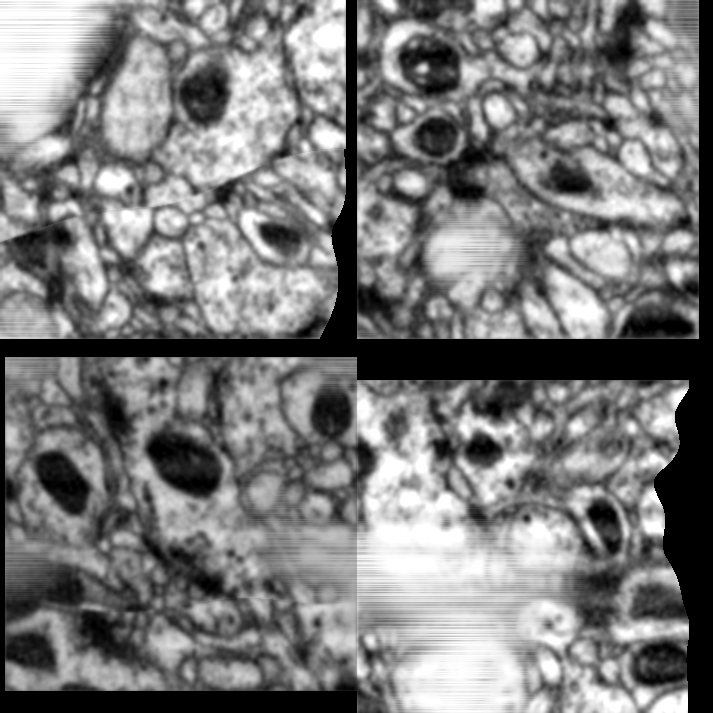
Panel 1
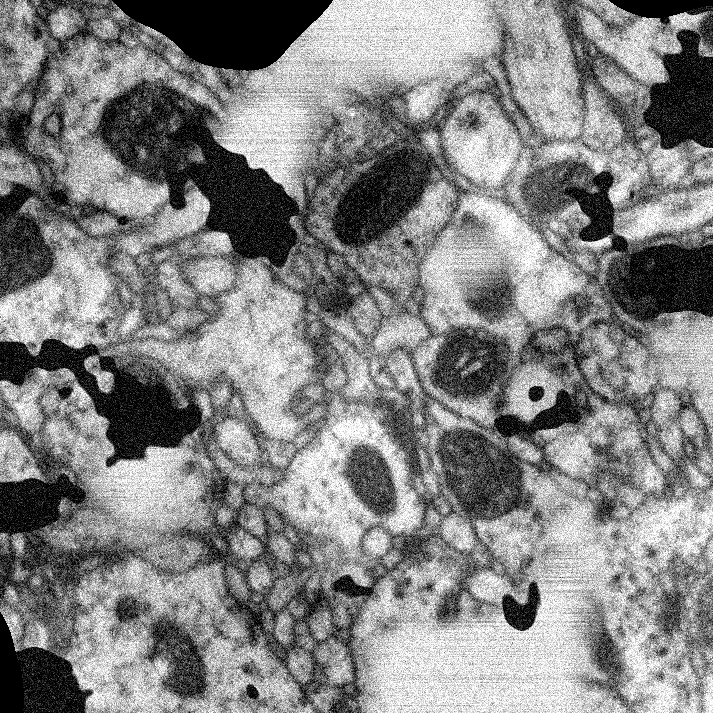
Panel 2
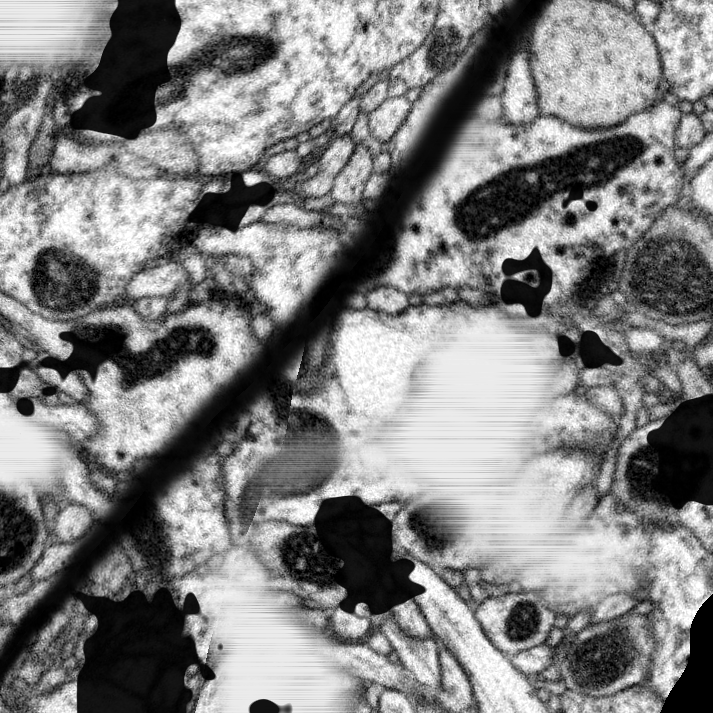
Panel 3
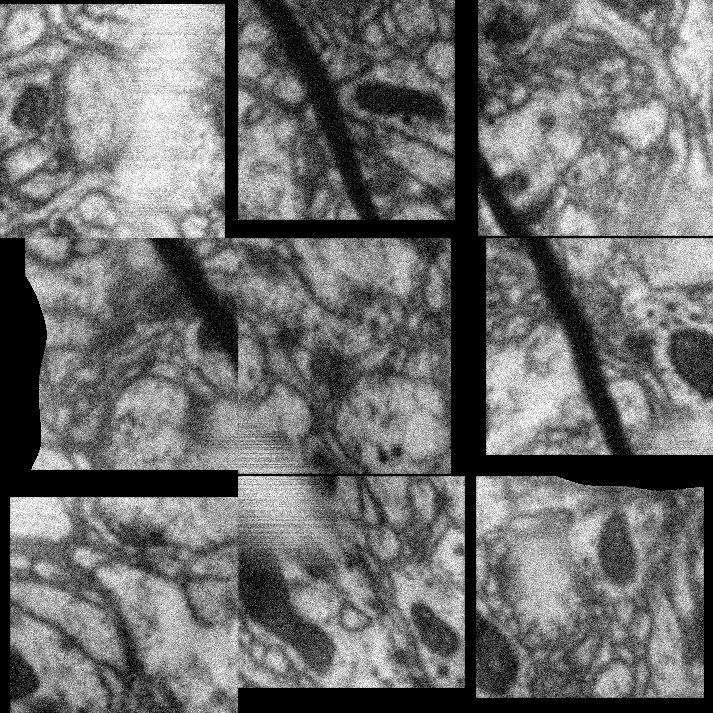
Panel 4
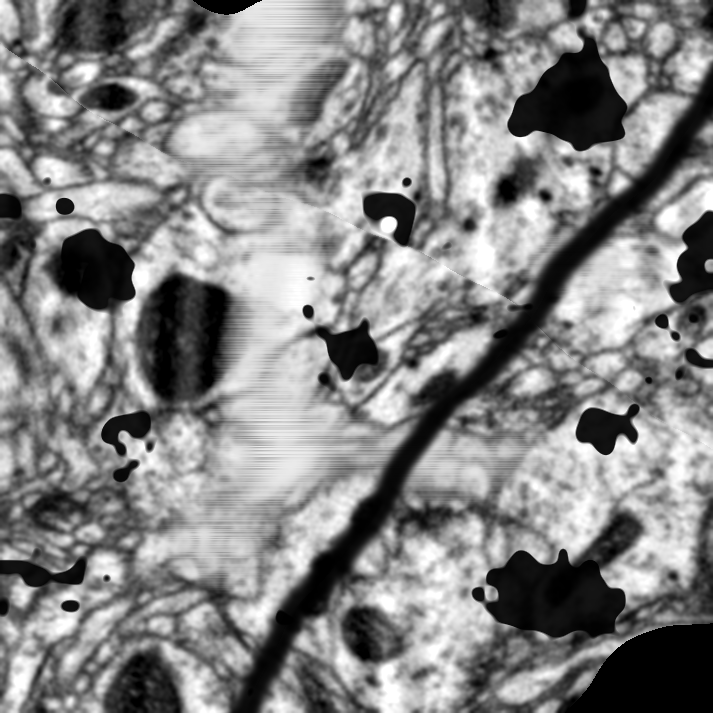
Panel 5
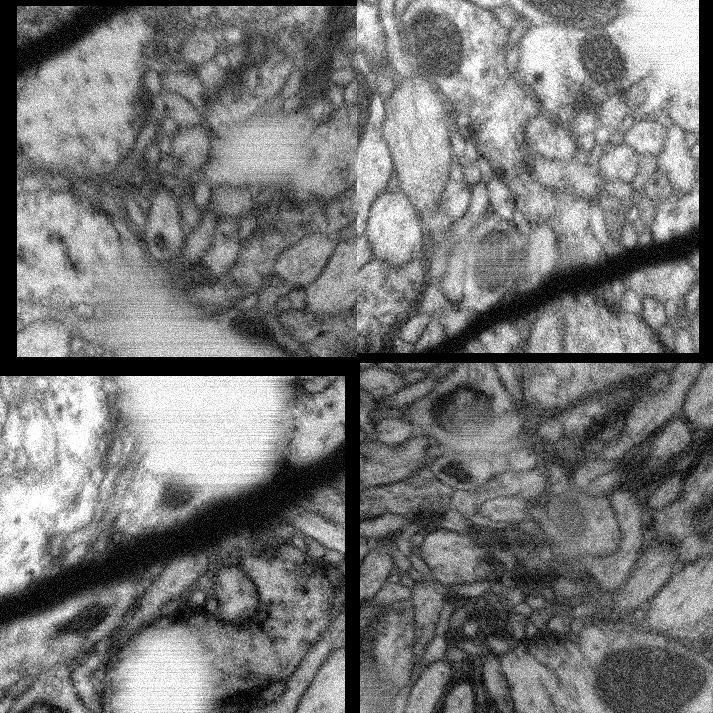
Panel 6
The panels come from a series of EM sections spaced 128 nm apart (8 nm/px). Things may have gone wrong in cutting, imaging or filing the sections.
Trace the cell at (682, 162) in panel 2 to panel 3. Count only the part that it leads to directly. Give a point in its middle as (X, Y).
(409, 617)

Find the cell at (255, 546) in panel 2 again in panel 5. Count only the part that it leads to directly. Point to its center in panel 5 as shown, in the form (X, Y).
(477, 483)

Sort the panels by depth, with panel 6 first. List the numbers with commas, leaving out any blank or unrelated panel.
6, 1, 4, 5, 3, 2

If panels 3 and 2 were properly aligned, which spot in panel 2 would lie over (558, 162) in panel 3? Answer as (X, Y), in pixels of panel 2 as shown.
(596, 656)

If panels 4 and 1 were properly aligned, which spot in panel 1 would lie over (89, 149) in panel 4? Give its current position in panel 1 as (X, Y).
(127, 113)

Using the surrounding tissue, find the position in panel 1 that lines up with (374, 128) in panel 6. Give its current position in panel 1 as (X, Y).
(179, 110)

